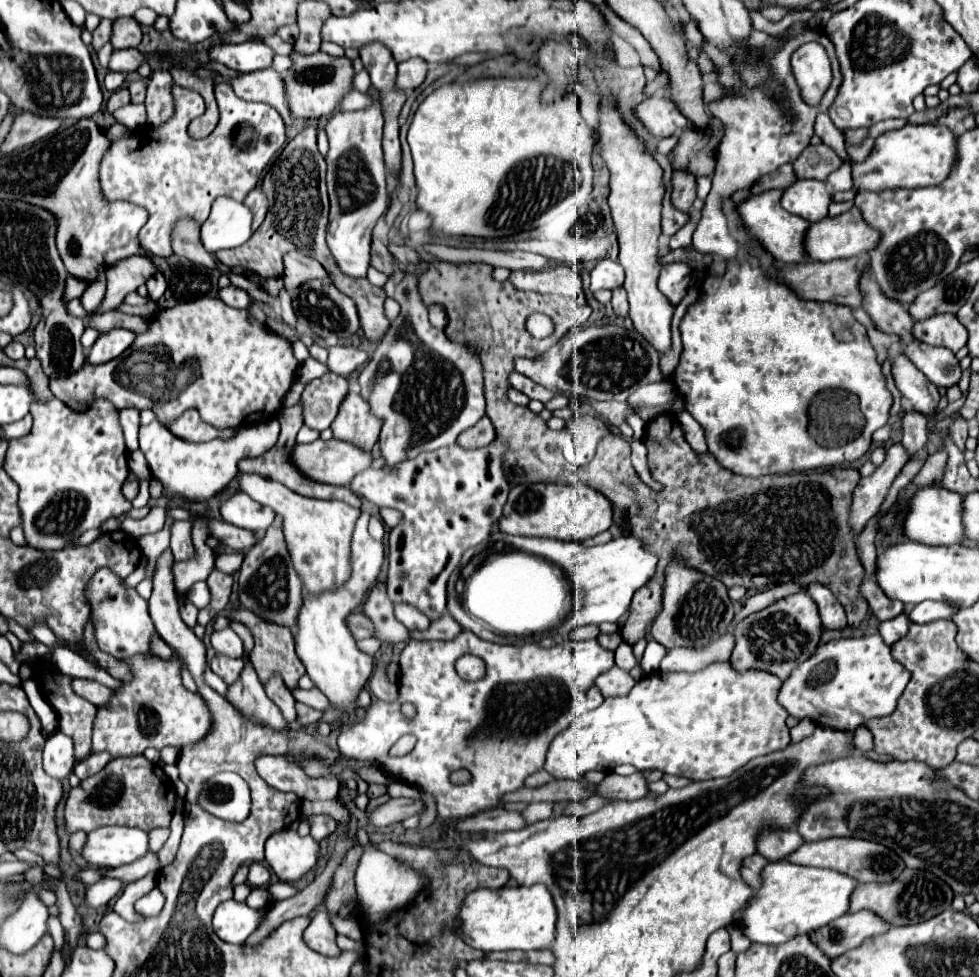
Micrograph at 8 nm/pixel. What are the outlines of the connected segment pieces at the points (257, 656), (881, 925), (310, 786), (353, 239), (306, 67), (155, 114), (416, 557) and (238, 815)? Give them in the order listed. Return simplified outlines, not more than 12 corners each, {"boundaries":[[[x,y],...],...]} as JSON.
{"boundaries":[[[244,607],[230,609],[254,635],[250,661],[268,681],[280,673],[298,687],[306,673],[288,627],[262,621]],[[872,911],[846,913],[810,935],[834,959],[888,931]],[[262,755],[258,775],[278,791],[322,801],[338,795],[340,781],[308,777],[284,757]],[[380,93],[328,133],[328,247],[366,277],[388,211]],[[300,55],[282,77],[288,109],[320,119],[352,89],[352,61]],[[158,69],[148,79],[148,125],[174,117],[172,77]],[[458,443],[348,485],[400,509],[388,597],[428,619],[500,519],[506,443]],[[218,773],[200,805],[226,821],[244,821],[250,789],[236,773]]]}

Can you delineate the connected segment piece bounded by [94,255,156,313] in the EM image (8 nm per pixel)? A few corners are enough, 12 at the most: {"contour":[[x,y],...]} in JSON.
{"contour":[[140,255],[106,269],[106,295],[94,313],[120,307],[156,265]]}

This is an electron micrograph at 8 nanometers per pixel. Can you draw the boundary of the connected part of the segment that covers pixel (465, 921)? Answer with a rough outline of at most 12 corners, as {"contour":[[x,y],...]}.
{"contour":[[546,885],[472,891],[458,929],[474,949],[550,949]]}

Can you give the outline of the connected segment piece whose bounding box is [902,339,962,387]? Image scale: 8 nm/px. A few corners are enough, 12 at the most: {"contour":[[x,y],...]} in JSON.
{"contour":[[912,339],[902,353],[936,387],[956,385],[960,365],[950,349]]}

